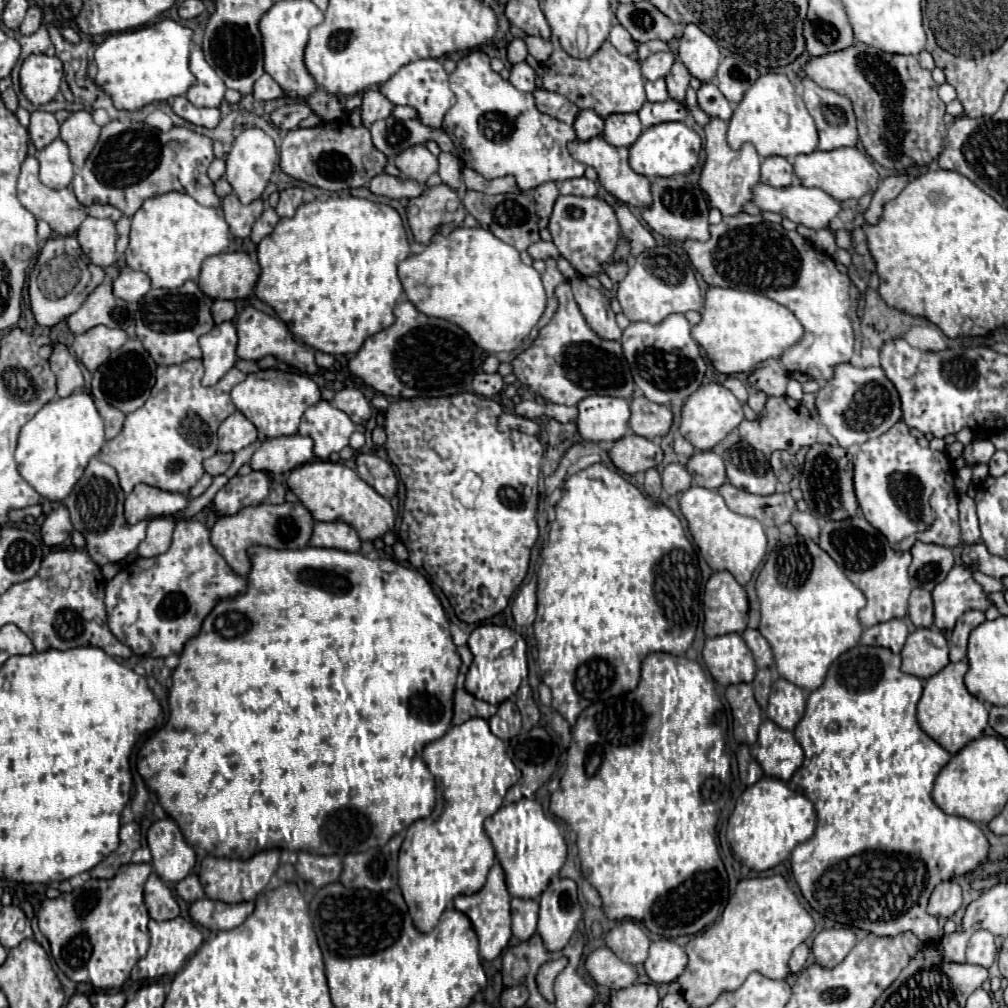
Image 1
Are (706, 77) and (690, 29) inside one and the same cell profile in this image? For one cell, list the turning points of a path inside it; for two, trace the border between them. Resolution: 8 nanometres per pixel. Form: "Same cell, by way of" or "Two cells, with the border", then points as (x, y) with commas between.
Same cell, by way of (699, 40)

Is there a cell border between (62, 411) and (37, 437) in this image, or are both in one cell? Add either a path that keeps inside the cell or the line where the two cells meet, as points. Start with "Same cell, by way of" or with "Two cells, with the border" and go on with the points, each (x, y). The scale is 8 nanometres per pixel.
Same cell, by way of (60, 423)

